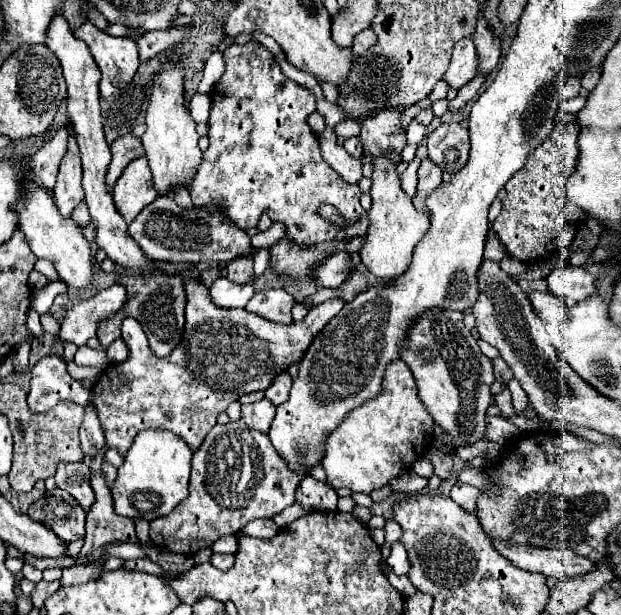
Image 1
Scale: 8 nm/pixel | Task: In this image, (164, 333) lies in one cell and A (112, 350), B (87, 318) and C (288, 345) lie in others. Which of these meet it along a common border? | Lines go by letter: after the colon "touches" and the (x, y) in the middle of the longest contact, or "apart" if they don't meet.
A: touches (113, 341)
B: touches (119, 310)
C: touches (146, 334)

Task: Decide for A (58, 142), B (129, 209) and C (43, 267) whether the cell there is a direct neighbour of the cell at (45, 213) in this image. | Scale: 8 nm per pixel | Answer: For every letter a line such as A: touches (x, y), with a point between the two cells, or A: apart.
A: touches (39, 184)
B: apart
C: touches (52, 265)

